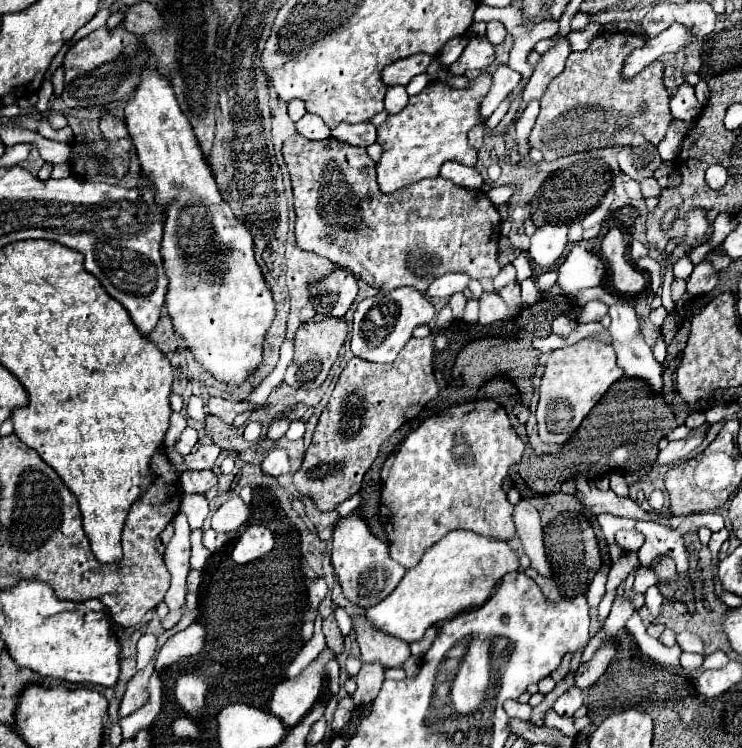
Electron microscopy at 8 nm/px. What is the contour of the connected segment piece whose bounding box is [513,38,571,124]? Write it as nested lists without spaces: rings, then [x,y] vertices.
[[[563,38],[555,44],[555,48],[551,48],[547,54],[541,56],[537,70],[533,72],[531,80],[527,82],[527,86],[523,90],[523,100],[521,100],[521,106],[519,106],[519,110],[513,118],[513,124],[519,120],[519,116],[527,108],[527,104],[533,102],[533,100],[539,100],[543,96],[543,92],[547,90],[549,82],[563,72],[563,66],[565,66],[565,60],[567,60],[569,54],[571,54],[571,46],[569,46],[567,38]]]

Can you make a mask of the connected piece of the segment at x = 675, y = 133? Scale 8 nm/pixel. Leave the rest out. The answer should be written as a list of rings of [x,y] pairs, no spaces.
[[[673,120],[671,124],[669,124],[669,130],[667,130],[667,136],[661,140],[661,144],[657,146],[657,150],[659,150],[659,156],[663,158],[663,160],[673,160],[677,154],[679,154],[679,148],[681,148],[681,142],[683,142],[683,134],[679,132],[679,128],[677,128],[677,122]]]

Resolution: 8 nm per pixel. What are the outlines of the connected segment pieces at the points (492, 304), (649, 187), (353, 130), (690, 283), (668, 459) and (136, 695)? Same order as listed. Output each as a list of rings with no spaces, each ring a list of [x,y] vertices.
[[[483,292],[479,298],[479,324],[491,324],[497,320],[513,318],[519,310],[521,310],[521,306],[509,308],[499,294]]]
[[[655,178],[641,180],[641,190],[643,190],[643,198],[655,198],[655,196],[661,194],[661,188],[659,188]]]
[[[363,122],[363,124],[339,124],[331,136],[339,138],[341,142],[353,144],[353,146],[361,146],[367,148],[371,144],[377,142],[377,128],[371,122]]]
[[[701,262],[695,266],[693,274],[687,278],[687,292],[693,296],[707,294],[715,288],[715,284],[717,284],[717,272],[707,262]]]
[[[707,424],[697,428],[695,430],[695,436],[687,438],[687,440],[677,440],[677,442],[669,442],[667,448],[659,450],[659,456],[657,456],[657,464],[673,464],[673,462],[681,462],[685,460],[699,444],[701,444],[701,432],[707,430]]]
[[[147,668],[143,672],[137,672],[131,682],[127,684],[127,692],[125,698],[121,702],[119,714],[121,716],[129,716],[131,712],[135,712],[137,708],[141,708],[143,704],[149,702],[149,692],[147,692],[147,684],[149,684],[149,676],[151,676],[153,668]]]

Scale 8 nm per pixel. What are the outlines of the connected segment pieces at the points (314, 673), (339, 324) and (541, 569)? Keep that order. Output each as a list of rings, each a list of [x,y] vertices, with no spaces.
[[[325,648],[317,660],[313,660],[297,678],[283,680],[275,686],[269,714],[281,718],[287,728],[293,728],[301,718],[315,706],[321,690],[321,670],[325,662],[333,656],[329,648]]]
[[[321,318],[319,322],[303,324],[295,334],[295,356],[285,372],[285,384],[289,384],[293,390],[319,388],[325,382],[333,362],[337,360],[339,350],[347,338],[347,332],[347,322],[341,318]]]
[[[521,500],[515,506],[513,520],[517,526],[517,534],[521,538],[523,550],[527,554],[527,558],[531,560],[531,568],[537,570],[545,578],[553,578],[553,570],[549,566],[545,546],[543,546],[543,528],[539,522],[539,512],[535,510],[535,506]]]

